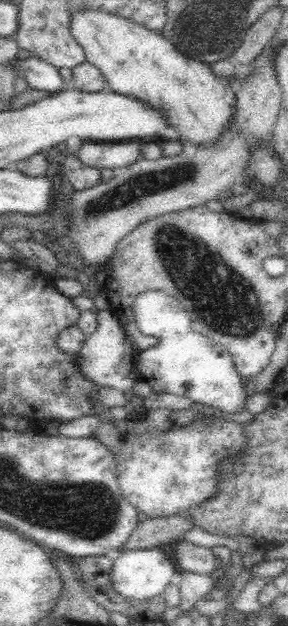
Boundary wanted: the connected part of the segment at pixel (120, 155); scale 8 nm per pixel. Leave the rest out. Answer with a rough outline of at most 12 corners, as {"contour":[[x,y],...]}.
{"contour":[[139,137],[87,141],[89,166],[118,172],[144,157]]}

